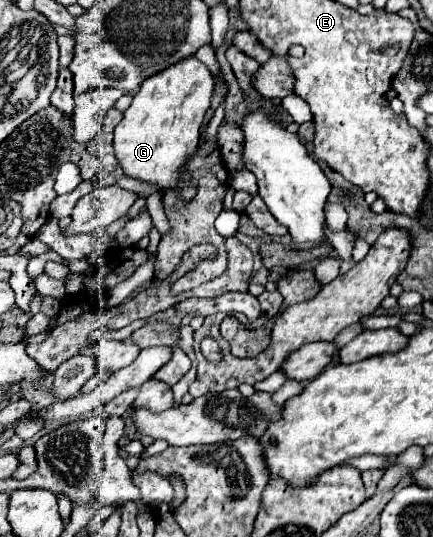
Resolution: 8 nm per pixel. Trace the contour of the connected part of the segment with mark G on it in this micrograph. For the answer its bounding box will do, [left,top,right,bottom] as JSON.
[114,56,214,202]

